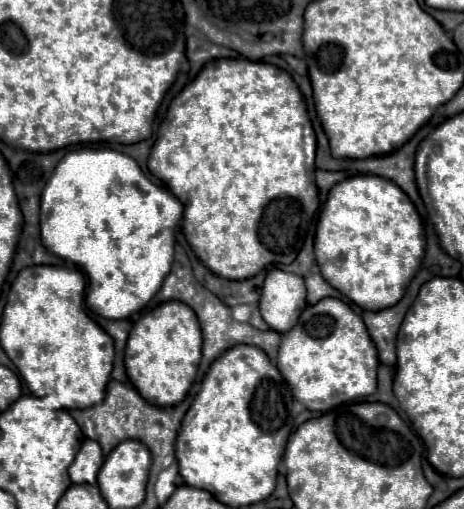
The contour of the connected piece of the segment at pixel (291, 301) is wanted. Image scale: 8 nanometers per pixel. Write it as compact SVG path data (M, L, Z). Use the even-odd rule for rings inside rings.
M273 269L267 273L261 289L259 309L265 323L273 331L277 333L289 331L305 307L307 301L303 277L285 273L281 269Z

